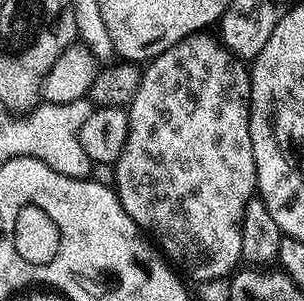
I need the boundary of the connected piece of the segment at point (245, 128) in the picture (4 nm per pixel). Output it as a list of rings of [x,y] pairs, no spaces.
[[[202,31],[185,37],[175,43],[167,51],[163,51],[144,66],[139,92],[129,104],[129,130],[127,143],[123,143],[123,151],[115,163],[115,180],[113,182],[120,205],[132,221],[140,226],[160,249],[160,252],[188,279],[196,283],[222,280],[230,276],[240,264],[242,253],[242,219],[246,205],[256,194],[257,172],[255,171],[255,155],[251,147],[251,131],[249,130],[249,100],[251,99],[251,73],[246,62],[235,56],[226,45],[221,44],[212,32]]]

